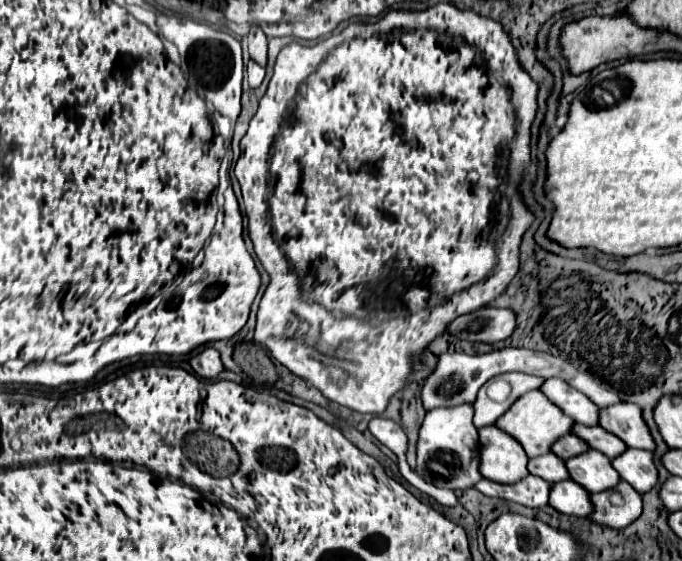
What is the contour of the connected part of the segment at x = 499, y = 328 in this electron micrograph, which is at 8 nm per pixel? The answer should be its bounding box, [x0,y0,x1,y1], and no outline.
[447,307,515,343]

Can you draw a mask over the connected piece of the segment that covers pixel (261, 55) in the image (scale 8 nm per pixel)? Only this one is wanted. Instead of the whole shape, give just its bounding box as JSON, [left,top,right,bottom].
[247,25,267,67]

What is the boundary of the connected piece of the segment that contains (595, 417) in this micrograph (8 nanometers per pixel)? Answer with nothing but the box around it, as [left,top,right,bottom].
[539,379,599,425]

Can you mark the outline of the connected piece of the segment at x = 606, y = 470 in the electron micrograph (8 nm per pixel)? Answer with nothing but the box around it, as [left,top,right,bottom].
[565,449,619,493]

